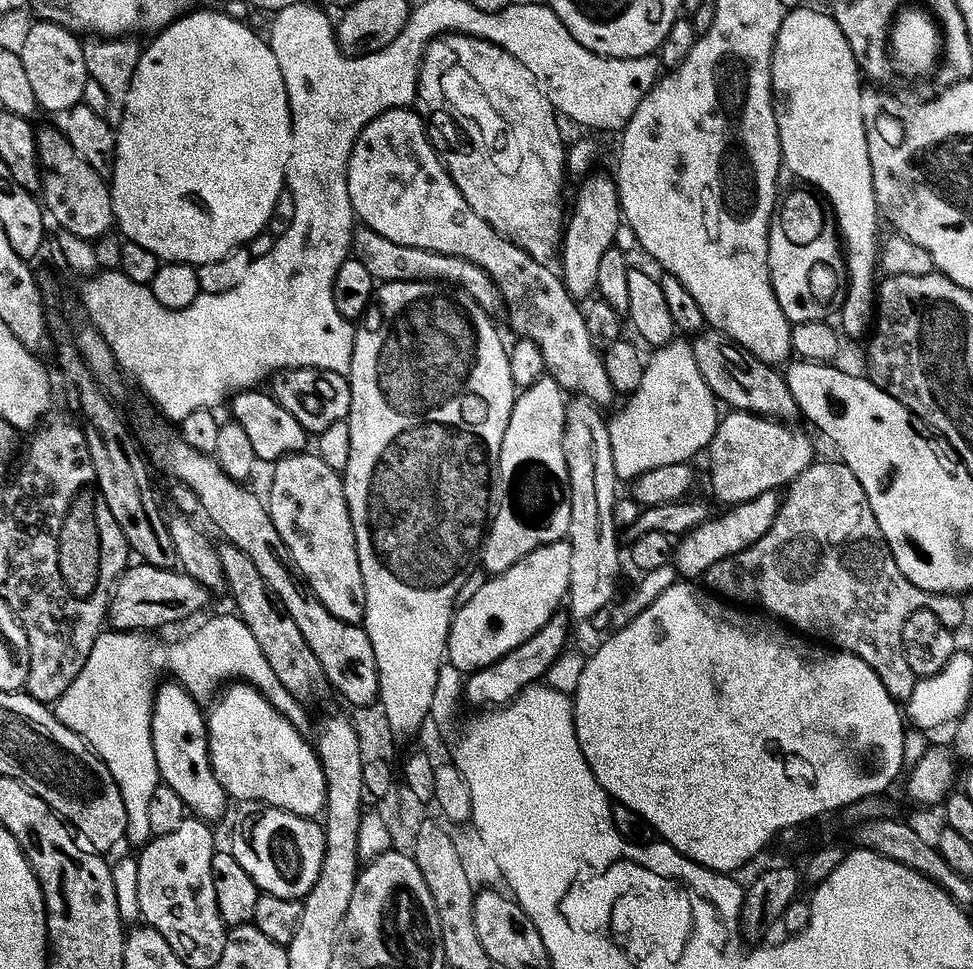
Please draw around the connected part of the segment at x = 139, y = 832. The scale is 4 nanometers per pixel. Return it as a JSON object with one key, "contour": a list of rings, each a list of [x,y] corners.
{"contour":[[[105,631],[97,638],[85,669],[54,708],[56,717],[66,726],[70,726],[70,730],[79,732],[81,738],[108,767],[108,773],[116,777],[116,785],[122,790],[122,798],[128,811],[126,840],[129,845],[132,843],[136,850],[143,849],[144,845],[153,839],[150,798],[154,798],[154,790],[162,784],[156,770],[156,755],[152,749],[152,710],[158,684],[152,681],[152,648],[144,638],[143,635],[130,632]]]}

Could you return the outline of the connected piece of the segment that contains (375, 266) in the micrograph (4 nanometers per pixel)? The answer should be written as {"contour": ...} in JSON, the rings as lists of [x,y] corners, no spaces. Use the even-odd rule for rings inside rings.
{"contour":[[[360,226],[355,229],[354,256],[355,259],[362,262],[362,266],[366,266],[366,270],[370,270],[370,274],[377,282],[383,282],[385,285],[395,286],[407,281],[409,279],[409,268],[416,275],[413,277],[417,281],[424,282],[429,279],[427,276],[433,276],[436,280],[444,279],[449,280],[452,284],[457,284],[458,287],[470,293],[471,298],[475,301],[472,302],[479,309],[490,316],[496,316],[496,314],[502,314],[505,311],[506,301],[499,286],[484,268],[470,263],[464,257],[398,246],[394,242],[382,238],[382,234],[378,234],[373,228],[367,226]]]}

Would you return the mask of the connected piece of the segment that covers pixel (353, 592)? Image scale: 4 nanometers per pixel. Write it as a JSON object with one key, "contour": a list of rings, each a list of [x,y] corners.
{"contour":[[[320,455],[286,456],[275,465],[272,489],[266,495],[268,513],[282,534],[305,584],[338,618],[347,624],[363,625],[366,614],[366,582],[358,562],[354,526],[344,493],[341,473],[335,472]]]}

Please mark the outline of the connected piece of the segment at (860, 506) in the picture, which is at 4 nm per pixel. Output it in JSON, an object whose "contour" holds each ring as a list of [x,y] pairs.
{"contour":[[[813,462],[793,484],[788,485],[788,497],[783,497],[780,513],[764,538],[744,552],[726,557],[707,572],[707,587],[728,602],[739,602],[744,606],[761,604],[765,608],[761,609],[777,621],[862,658],[862,662],[869,664],[878,678],[882,678],[882,686],[886,686],[897,702],[907,702],[914,694],[918,677],[906,663],[902,630],[914,613],[928,608],[932,611],[942,609],[940,598],[914,586],[900,572],[879,529],[878,518],[874,518],[866,490],[862,490],[862,482],[858,482],[858,478],[842,462],[820,463]]]}

